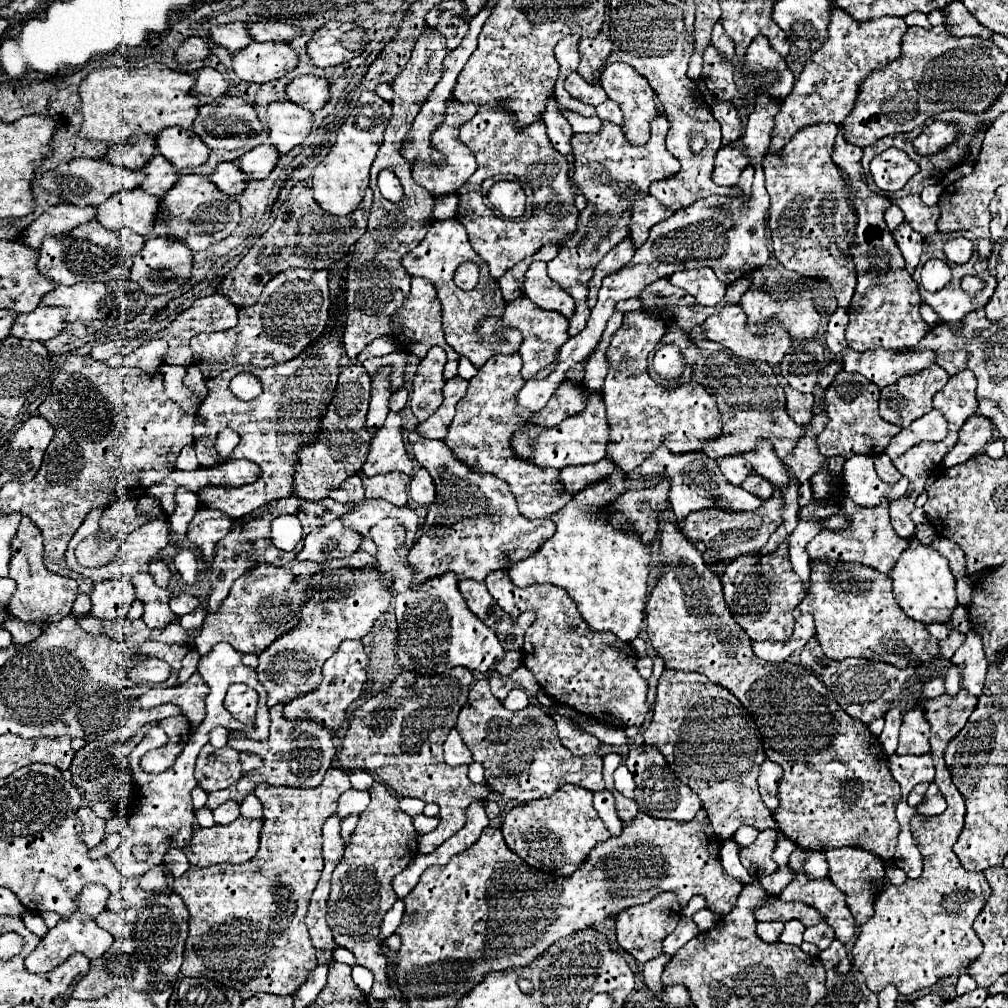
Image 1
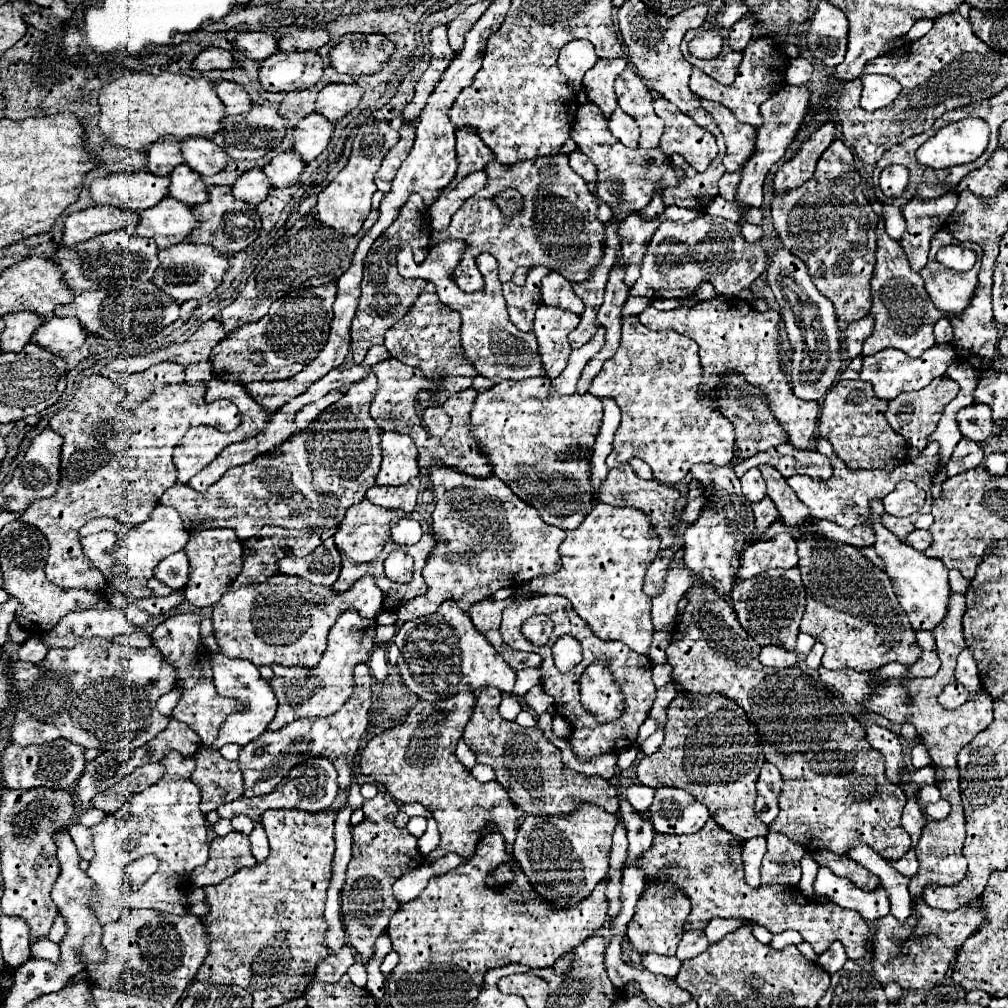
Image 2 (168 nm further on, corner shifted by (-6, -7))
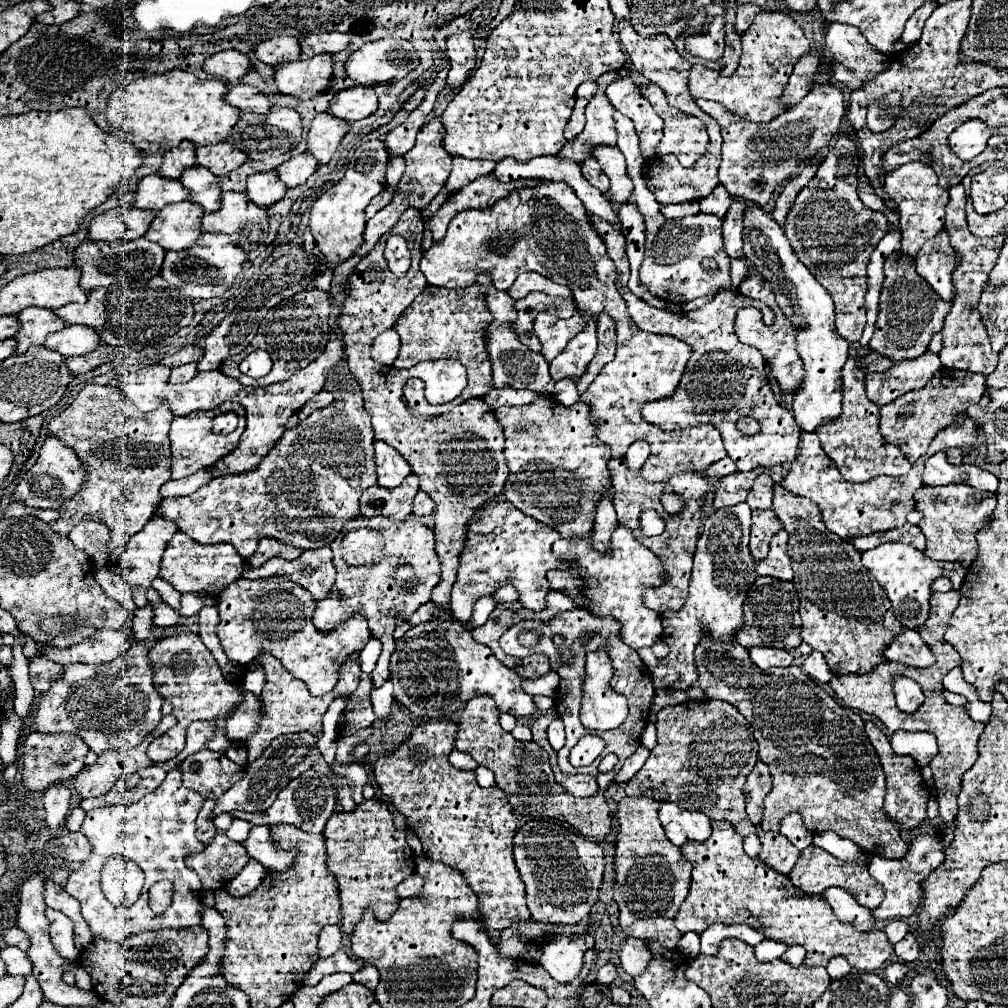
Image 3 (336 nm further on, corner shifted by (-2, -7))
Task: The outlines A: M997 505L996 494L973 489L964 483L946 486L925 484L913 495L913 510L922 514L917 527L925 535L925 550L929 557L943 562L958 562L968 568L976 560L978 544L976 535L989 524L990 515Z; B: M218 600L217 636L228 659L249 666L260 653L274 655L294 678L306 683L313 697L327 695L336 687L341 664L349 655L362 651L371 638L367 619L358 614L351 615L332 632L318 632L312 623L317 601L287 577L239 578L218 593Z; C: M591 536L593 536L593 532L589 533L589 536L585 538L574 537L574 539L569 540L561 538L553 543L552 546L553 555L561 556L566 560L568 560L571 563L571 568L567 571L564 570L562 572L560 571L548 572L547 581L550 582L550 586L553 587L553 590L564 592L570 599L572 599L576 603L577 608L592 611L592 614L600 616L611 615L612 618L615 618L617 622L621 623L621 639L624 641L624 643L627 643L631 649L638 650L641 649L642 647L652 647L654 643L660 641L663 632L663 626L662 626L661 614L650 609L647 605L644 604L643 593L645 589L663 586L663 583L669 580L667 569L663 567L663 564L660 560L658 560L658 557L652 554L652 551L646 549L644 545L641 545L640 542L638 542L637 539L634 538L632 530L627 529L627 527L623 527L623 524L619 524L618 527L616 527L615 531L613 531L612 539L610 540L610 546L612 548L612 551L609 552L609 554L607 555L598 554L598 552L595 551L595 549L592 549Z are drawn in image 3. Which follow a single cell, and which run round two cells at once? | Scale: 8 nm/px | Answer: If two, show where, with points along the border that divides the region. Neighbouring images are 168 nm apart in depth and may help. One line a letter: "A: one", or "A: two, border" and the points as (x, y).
A: one
B: one
C: one

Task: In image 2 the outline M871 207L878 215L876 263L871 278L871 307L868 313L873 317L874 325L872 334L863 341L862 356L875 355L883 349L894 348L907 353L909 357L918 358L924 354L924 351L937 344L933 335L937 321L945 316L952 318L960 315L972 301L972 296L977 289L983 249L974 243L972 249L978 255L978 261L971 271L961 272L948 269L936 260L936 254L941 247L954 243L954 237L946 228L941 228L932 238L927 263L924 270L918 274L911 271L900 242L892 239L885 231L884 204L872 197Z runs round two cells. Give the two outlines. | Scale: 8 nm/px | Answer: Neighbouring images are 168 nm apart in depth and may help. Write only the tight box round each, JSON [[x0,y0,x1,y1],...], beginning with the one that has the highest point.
[[862,197,945,357],[919,228,983,318]]

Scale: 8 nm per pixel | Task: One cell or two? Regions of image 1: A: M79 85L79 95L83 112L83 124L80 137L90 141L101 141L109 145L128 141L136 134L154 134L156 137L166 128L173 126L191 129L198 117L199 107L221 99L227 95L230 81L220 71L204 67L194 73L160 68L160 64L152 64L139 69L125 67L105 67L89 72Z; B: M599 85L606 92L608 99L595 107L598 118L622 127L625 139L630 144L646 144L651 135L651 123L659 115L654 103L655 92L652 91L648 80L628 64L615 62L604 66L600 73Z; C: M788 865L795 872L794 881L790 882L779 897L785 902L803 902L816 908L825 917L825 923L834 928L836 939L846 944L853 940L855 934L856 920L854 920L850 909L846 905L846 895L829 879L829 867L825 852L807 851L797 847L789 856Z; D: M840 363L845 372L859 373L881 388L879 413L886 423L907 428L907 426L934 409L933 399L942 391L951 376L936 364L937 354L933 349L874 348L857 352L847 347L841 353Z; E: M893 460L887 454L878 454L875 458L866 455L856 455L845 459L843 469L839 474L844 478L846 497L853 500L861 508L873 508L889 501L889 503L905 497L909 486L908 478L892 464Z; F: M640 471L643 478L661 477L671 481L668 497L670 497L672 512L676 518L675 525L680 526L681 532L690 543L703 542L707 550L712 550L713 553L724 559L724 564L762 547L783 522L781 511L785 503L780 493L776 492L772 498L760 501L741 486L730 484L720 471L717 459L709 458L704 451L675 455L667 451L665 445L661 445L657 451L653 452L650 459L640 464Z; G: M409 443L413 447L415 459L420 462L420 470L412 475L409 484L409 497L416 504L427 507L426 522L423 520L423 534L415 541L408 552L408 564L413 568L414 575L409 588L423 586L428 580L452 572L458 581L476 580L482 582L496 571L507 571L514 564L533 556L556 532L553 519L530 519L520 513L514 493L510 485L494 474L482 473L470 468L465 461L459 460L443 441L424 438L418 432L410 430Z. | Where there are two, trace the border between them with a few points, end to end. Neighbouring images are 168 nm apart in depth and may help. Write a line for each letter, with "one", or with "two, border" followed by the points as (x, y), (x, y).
A: two, border (193, 73), (194, 84), (192, 94), (200, 105)
B: two, border (608, 99), (611, 99), (620, 108), (624, 121), (622, 127)
C: two, border (807, 851), (801, 870), (810, 879), (828, 879)
D: two, border (934, 363), (912, 375), (904, 375), (881, 388)
E: two, border (874, 458), (874, 469), (881, 479), (888, 483), (893, 483), (902, 477)
F: two, border (763, 501), (749, 511), (730, 511), (721, 507), (694, 511), (679, 525)
G: two, border (422, 467), (429, 473), (434, 486), (434, 499), (427, 507)

